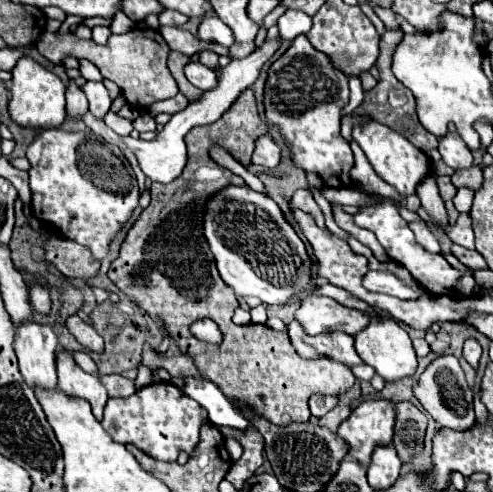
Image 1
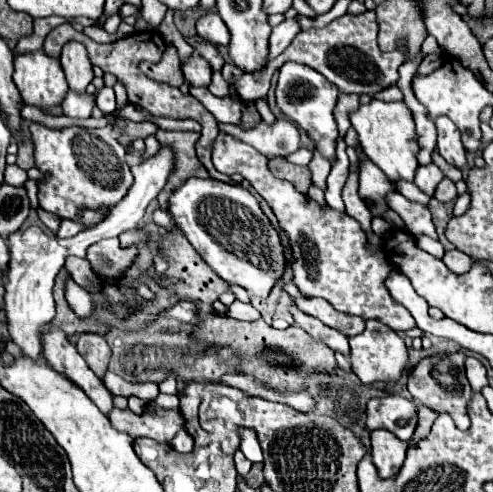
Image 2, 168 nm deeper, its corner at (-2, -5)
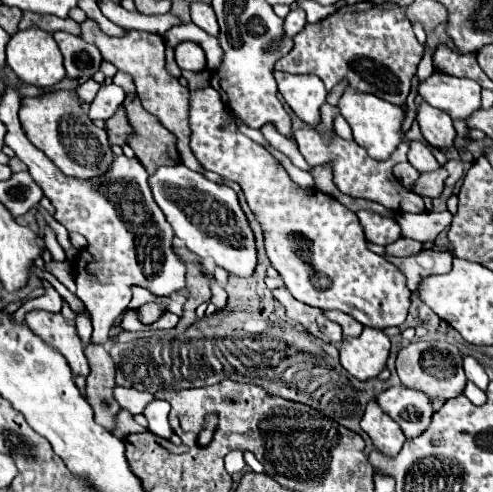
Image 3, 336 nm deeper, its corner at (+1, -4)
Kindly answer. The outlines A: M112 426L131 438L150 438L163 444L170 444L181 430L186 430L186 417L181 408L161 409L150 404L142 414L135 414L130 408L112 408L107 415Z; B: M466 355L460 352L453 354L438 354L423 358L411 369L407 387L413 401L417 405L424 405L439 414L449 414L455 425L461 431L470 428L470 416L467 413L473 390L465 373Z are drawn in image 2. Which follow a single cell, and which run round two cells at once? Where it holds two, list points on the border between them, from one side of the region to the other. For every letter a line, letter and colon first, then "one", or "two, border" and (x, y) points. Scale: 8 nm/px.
A: one
B: one

